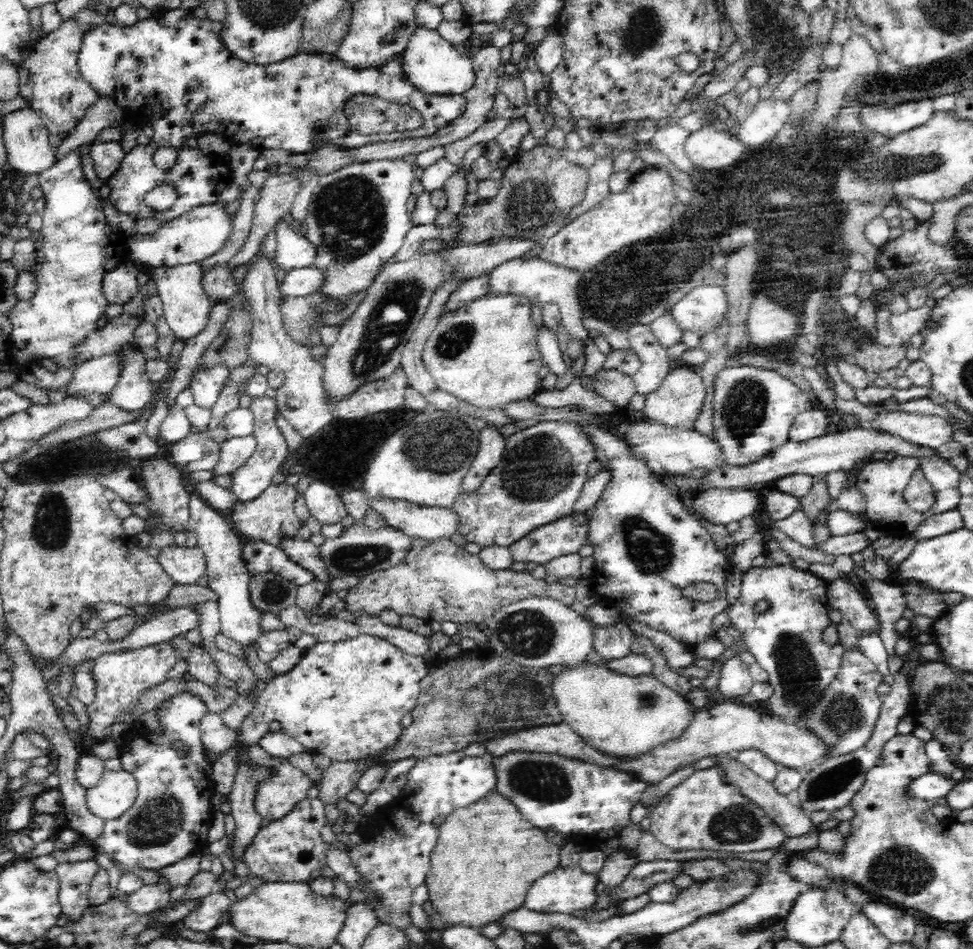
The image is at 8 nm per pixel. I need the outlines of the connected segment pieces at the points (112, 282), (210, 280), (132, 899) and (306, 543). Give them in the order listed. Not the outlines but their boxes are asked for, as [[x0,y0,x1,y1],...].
[[102,260,139,305],[201,262,240,302],[124,880,171,917],[279,535,333,583]]

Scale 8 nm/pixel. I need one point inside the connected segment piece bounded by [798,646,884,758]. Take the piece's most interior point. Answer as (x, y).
(845, 719)

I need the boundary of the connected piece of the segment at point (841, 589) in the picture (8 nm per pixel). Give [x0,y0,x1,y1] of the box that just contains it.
[827,577,881,634]

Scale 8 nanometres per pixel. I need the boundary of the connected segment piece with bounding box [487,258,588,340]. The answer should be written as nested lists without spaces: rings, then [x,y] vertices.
[[[518,258],[499,264],[488,273],[488,277],[490,277],[490,290],[487,294],[514,293],[539,304],[553,302],[559,306],[561,323],[566,327],[570,337],[582,340],[587,338],[588,331],[582,325],[583,311],[578,300],[578,286],[582,280],[580,271],[559,267],[538,258],[530,260]]]

